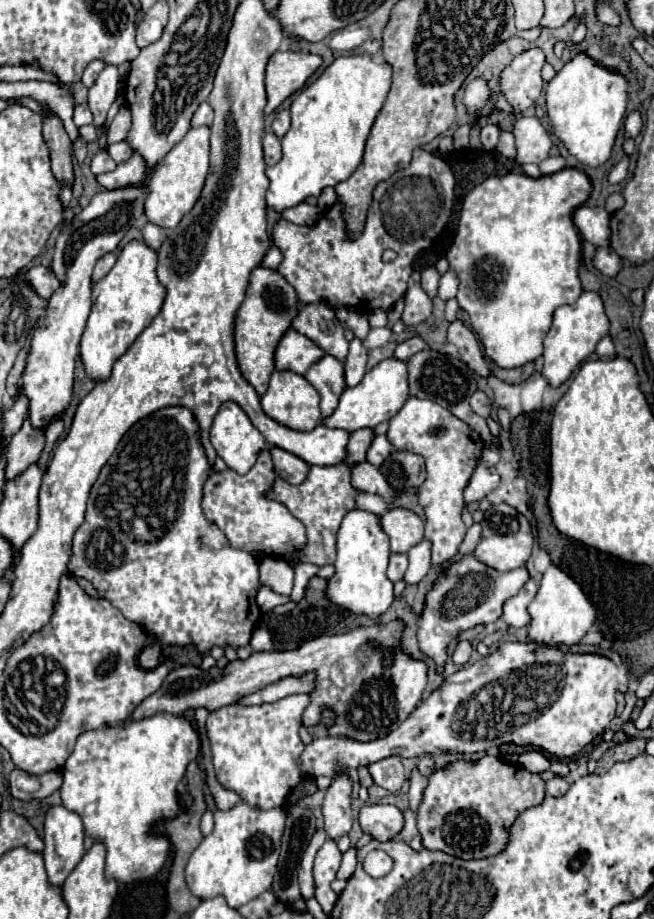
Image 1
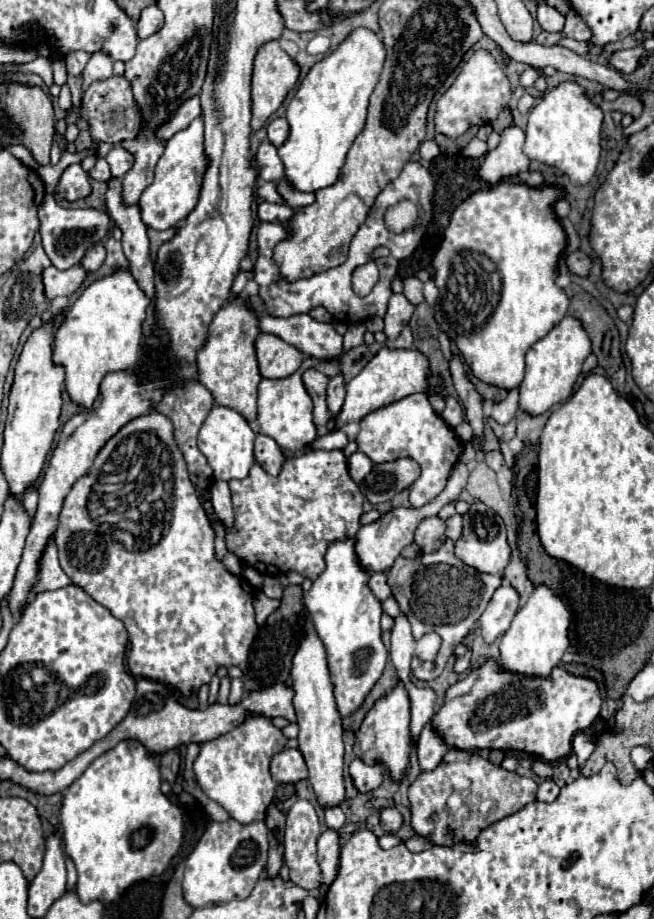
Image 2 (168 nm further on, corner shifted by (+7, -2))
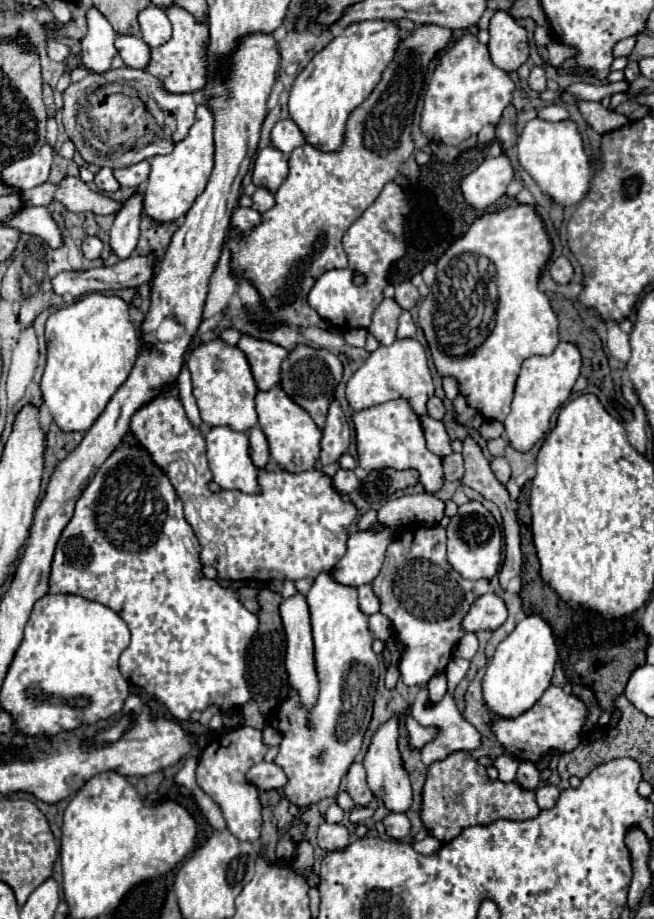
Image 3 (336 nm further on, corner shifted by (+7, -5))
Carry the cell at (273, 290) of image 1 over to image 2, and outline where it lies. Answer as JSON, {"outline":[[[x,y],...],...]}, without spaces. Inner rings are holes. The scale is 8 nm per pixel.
{"outline":[[[245,297],[229,299],[209,325],[209,339],[197,353],[199,383],[205,385],[217,405],[225,405],[241,413],[249,423],[257,419],[257,385],[261,381],[259,363],[255,355],[255,339],[261,335],[261,311],[247,305]]]}

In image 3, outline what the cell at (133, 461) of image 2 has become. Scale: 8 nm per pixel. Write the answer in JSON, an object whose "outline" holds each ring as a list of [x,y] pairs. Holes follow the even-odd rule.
{"outline":[[[127,434],[123,438],[123,442],[119,444],[119,448],[97,470],[95,478],[91,480],[91,484],[85,488],[85,492],[77,500],[75,514],[73,514],[71,522],[65,526],[65,530],[61,532],[61,538],[57,542],[57,550],[55,550],[55,558],[53,558],[51,574],[49,574],[49,594],[79,594],[79,596],[85,596],[87,600],[99,602],[99,604],[115,610],[127,622],[127,626],[131,630],[131,644],[123,650],[123,654],[119,658],[119,670],[121,670],[123,678],[129,680],[133,686],[143,688],[153,698],[157,698],[169,710],[169,714],[179,722],[189,720],[189,716],[195,710],[203,712],[213,704],[217,708],[221,708],[223,712],[227,712],[227,710],[243,708],[251,700],[251,694],[249,694],[247,684],[245,684],[245,652],[247,652],[247,646],[249,646],[253,634],[257,632],[257,616],[253,612],[249,612],[247,608],[243,608],[243,604],[239,602],[235,590],[223,588],[215,580],[209,580],[209,578],[203,576],[203,572],[201,572],[203,566],[201,566],[201,560],[199,560],[199,552],[201,552],[199,540],[193,534],[191,526],[185,522],[183,504],[177,498],[175,488],[171,486],[169,478],[165,476],[165,472],[161,468],[157,468],[151,462],[151,456],[145,450],[139,448],[137,440]]]}

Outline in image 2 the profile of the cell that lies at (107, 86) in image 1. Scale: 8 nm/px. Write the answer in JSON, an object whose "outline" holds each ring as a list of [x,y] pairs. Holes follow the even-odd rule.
{"outline":[[[93,53],[83,71],[83,89],[81,91],[85,91],[85,87],[89,87],[89,83],[93,83],[93,81],[101,81],[101,79],[109,79],[109,77],[113,77],[113,61],[103,53]]]}

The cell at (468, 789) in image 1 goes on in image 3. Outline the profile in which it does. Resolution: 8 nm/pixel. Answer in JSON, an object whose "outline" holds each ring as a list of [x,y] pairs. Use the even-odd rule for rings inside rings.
{"outline":[[[453,752],[445,760],[433,762],[429,766],[427,782],[423,788],[421,818],[429,834],[443,844],[457,838],[457,834],[469,826],[485,826],[501,818],[531,820],[537,814],[539,806],[535,802],[535,792],[521,790],[517,782],[505,784],[501,780],[489,780],[485,768],[477,764],[469,752]]]}

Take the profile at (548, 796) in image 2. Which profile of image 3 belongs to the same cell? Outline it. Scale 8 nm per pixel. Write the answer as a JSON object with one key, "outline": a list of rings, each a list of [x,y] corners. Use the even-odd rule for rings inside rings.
{"outline":[[[543,784],[541,788],[537,788],[535,794],[537,794],[539,808],[553,808],[559,798],[559,788],[553,784]]]}

